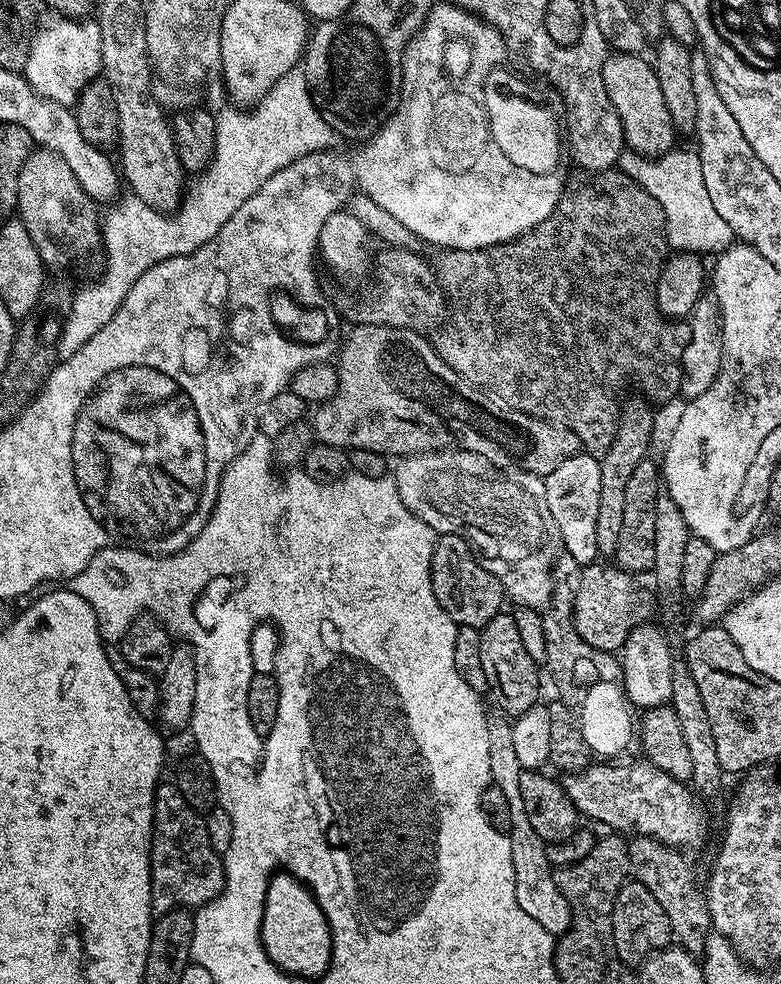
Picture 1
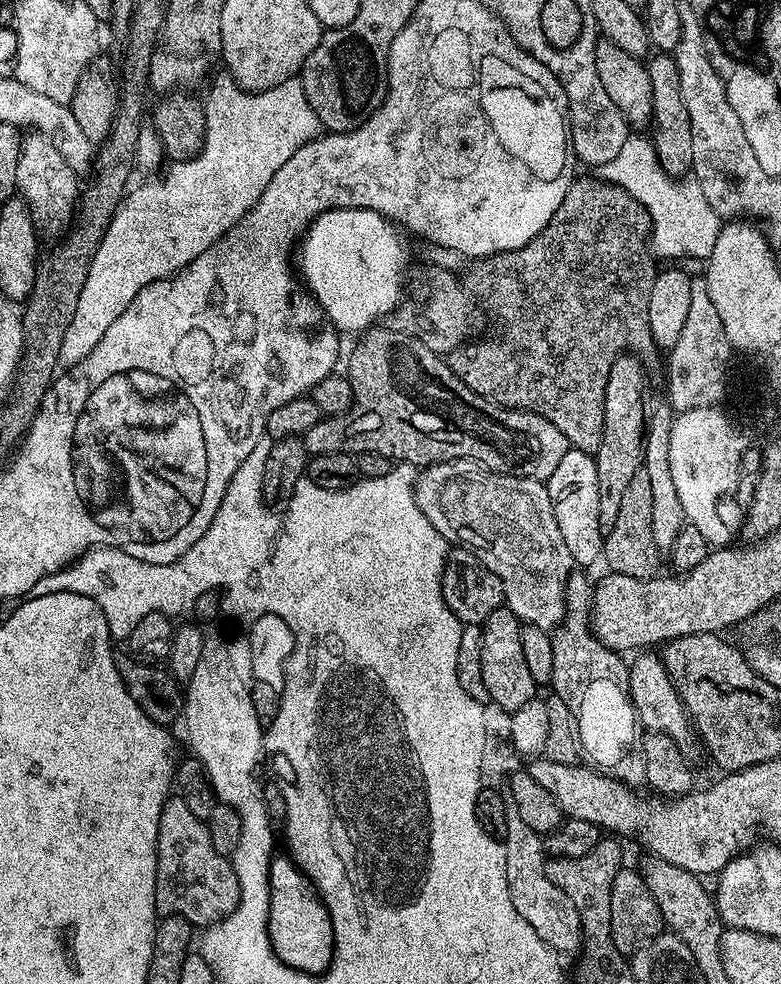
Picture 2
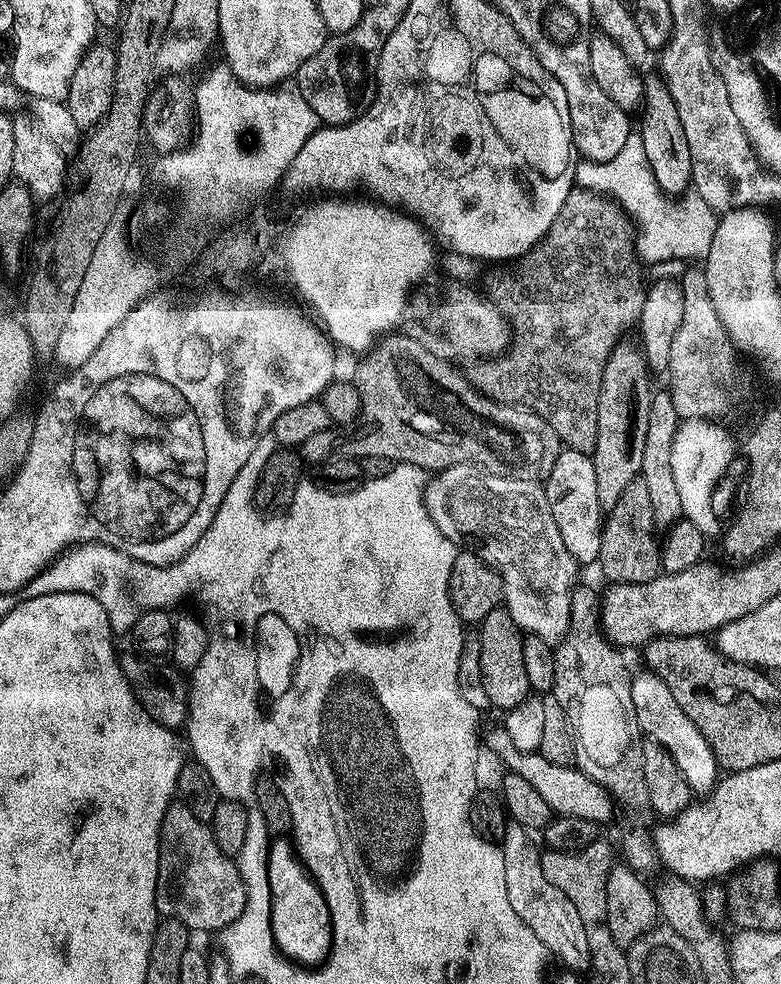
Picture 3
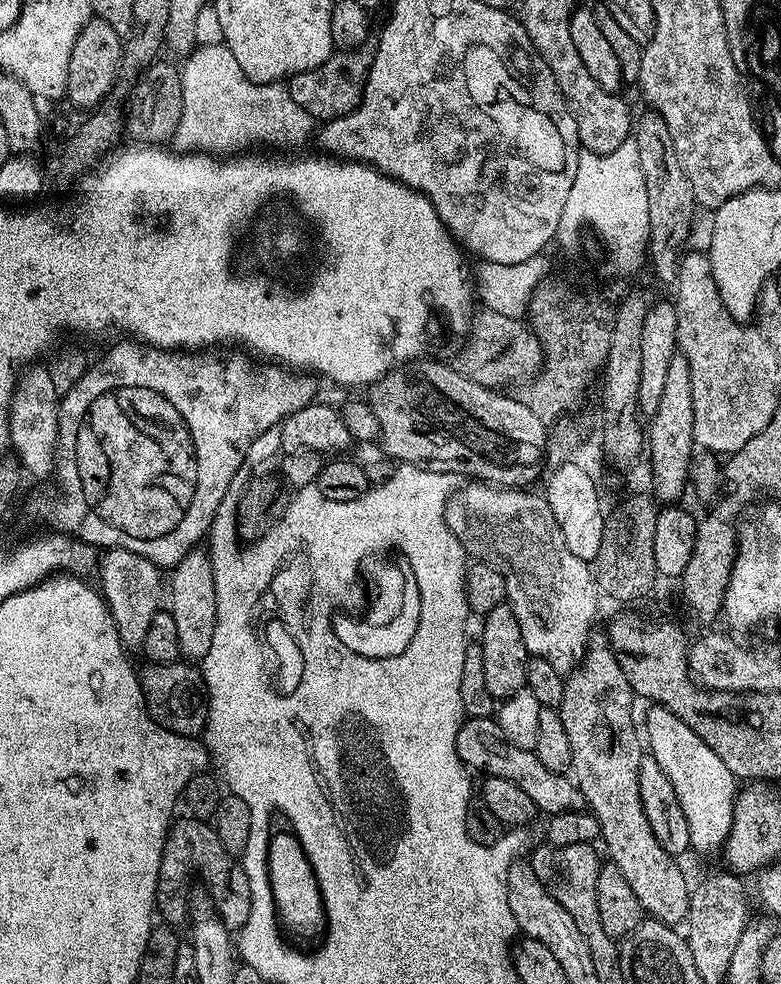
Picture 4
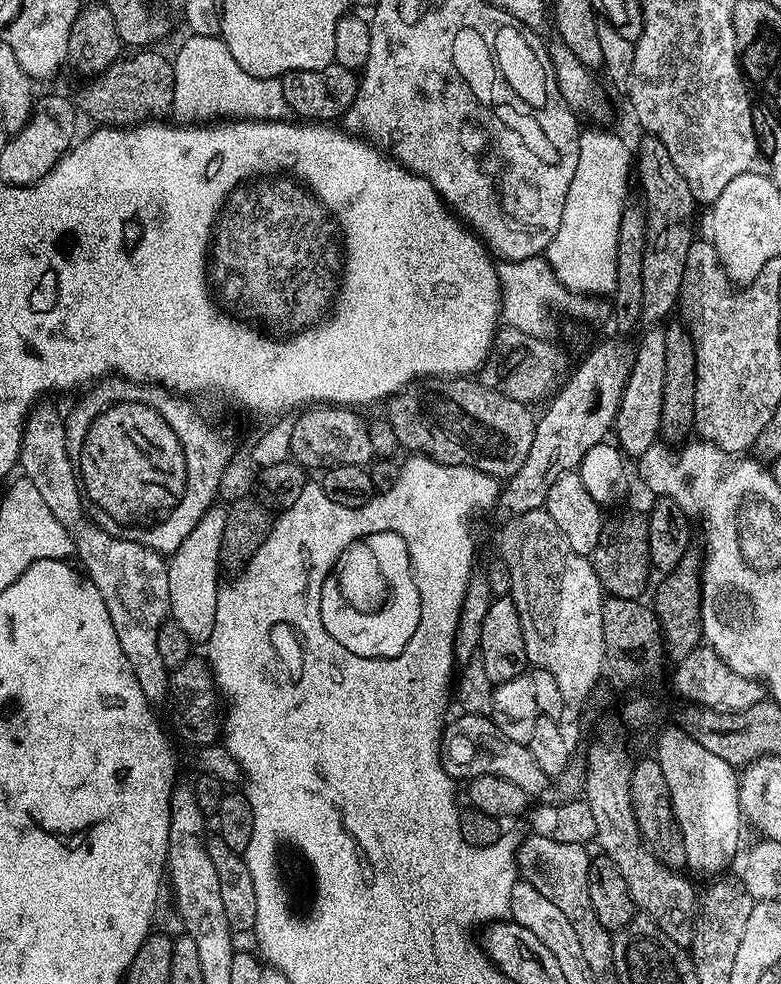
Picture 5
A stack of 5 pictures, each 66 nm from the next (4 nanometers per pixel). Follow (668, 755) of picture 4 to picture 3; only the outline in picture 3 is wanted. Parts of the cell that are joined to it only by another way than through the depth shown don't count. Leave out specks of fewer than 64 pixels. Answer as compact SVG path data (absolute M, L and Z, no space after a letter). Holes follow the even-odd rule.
M651 673L642 674L642 676L633 675L632 678L634 710L641 733L651 743L660 745L668 752L680 771L684 783L693 793L711 793L718 784L718 775L716 776L718 765L706 738L702 738L698 726L694 726L694 722L690 722L690 718L686 718L686 714L682 714L682 706L678 706L674 694L670 694L670 686L666 686L666 682L662 682Z

